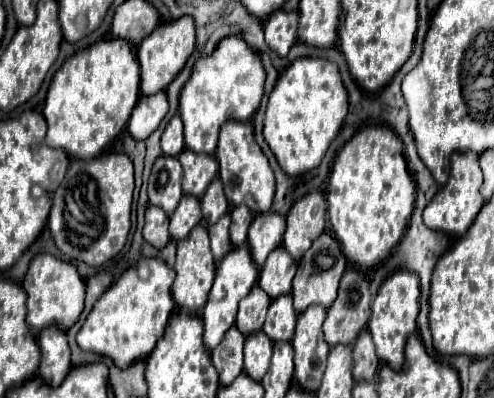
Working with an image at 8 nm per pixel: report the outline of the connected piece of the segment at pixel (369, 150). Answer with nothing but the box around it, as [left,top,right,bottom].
[328,125,416,267]

